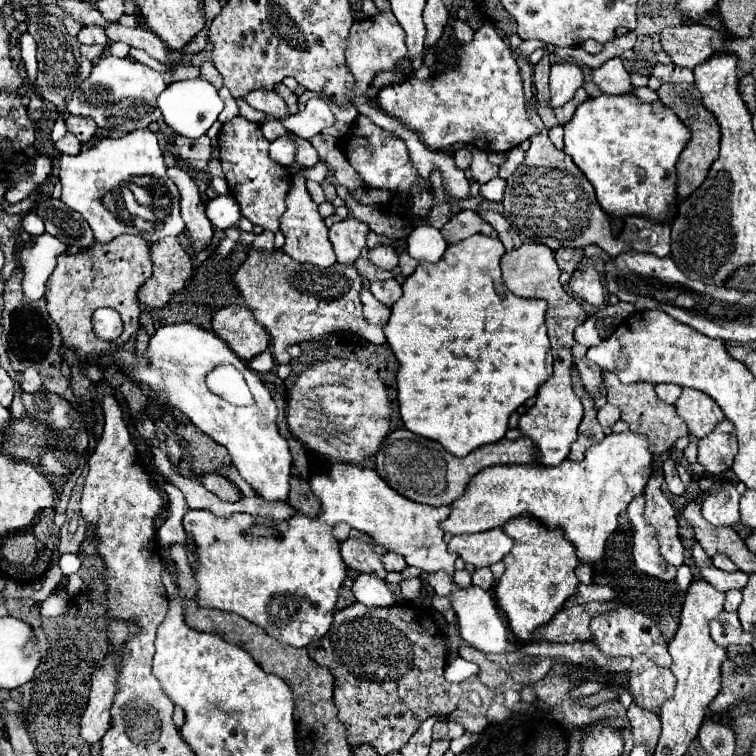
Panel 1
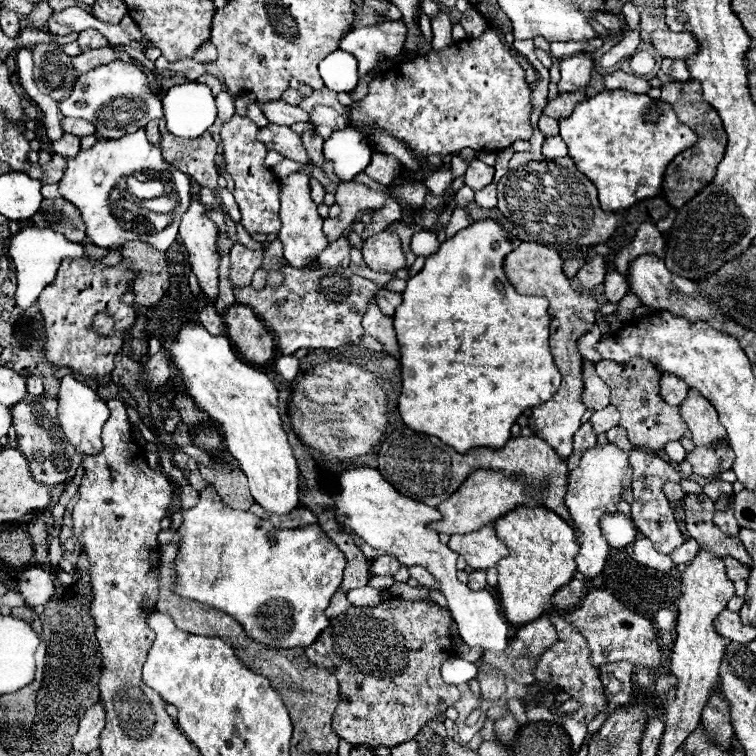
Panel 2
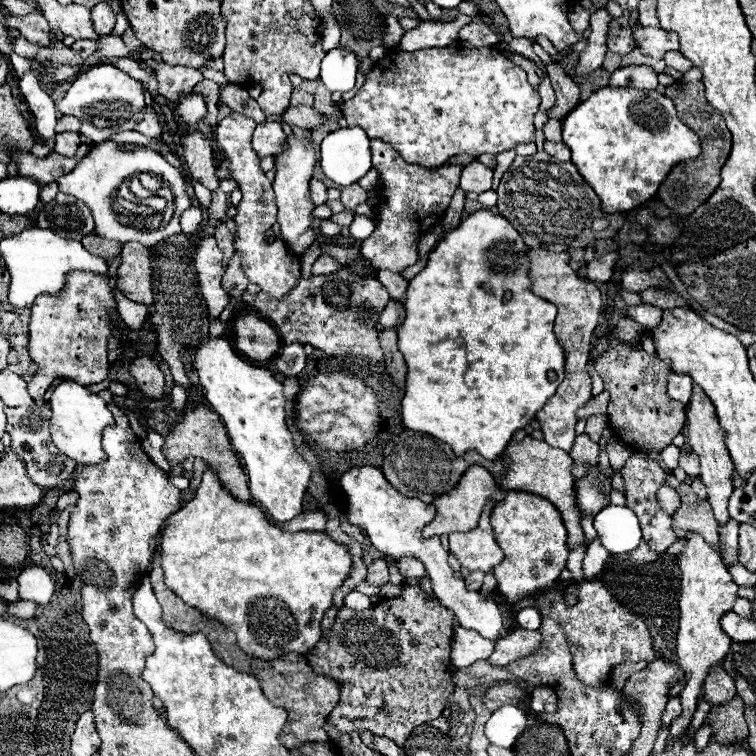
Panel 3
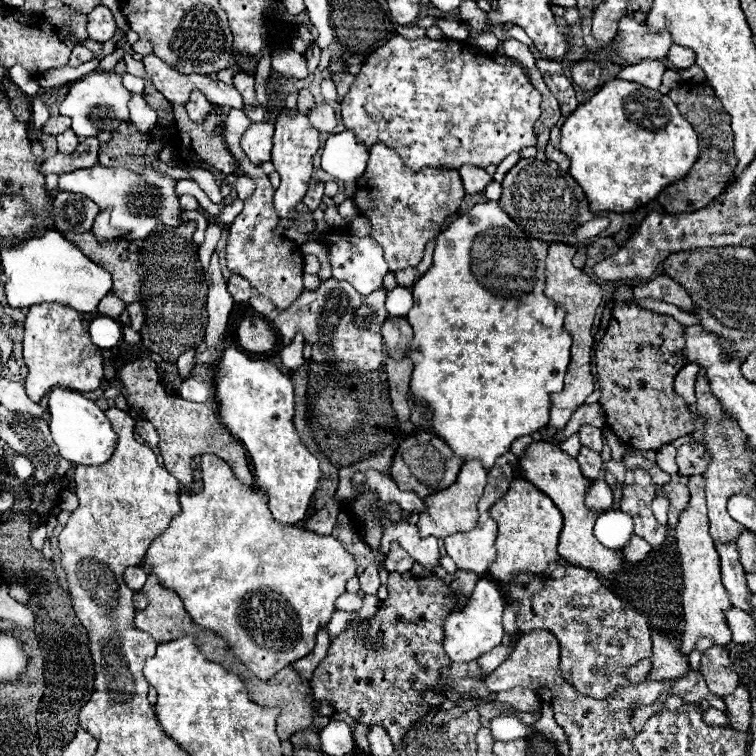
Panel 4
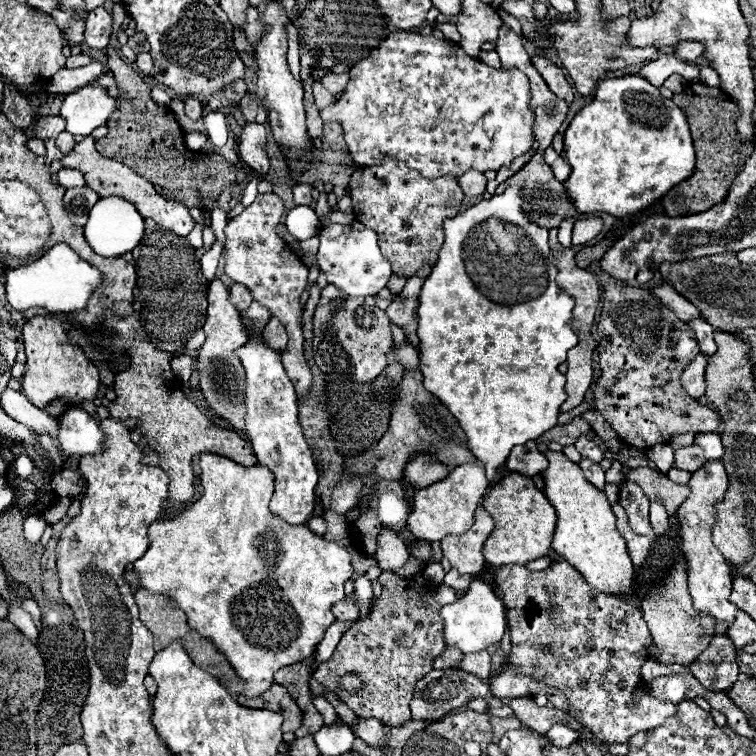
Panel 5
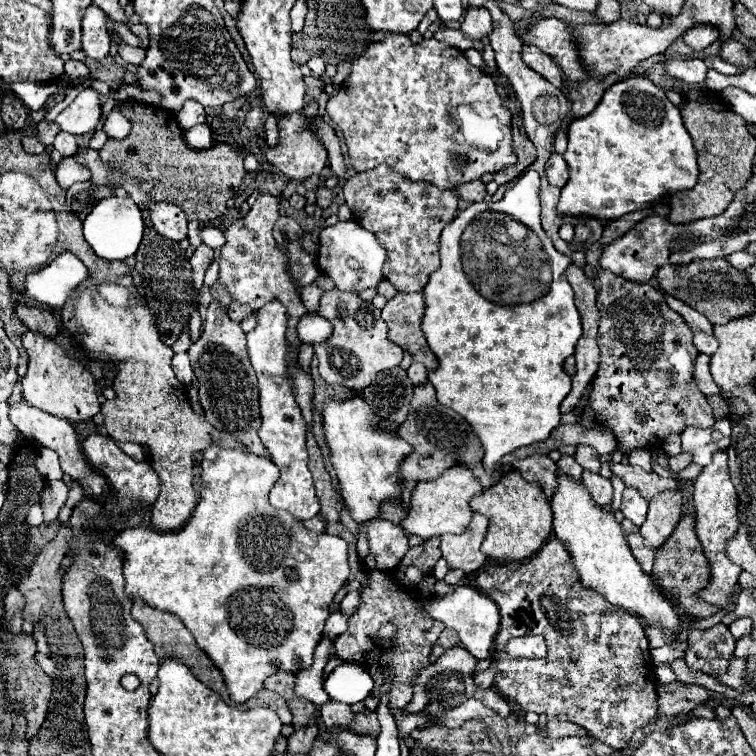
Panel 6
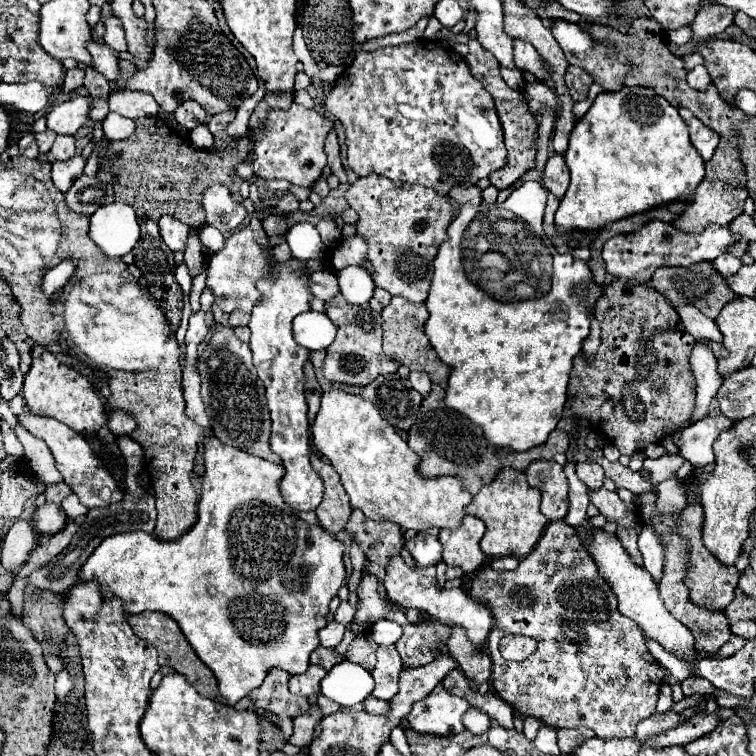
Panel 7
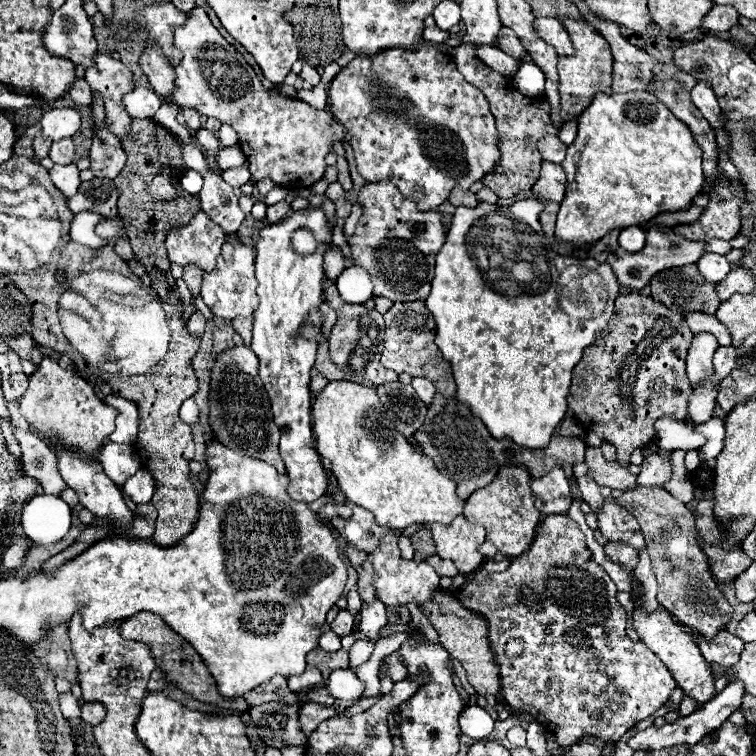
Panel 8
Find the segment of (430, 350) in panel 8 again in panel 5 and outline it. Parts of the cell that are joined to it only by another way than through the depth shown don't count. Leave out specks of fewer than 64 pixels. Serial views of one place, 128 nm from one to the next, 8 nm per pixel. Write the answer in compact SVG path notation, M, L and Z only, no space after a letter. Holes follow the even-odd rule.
M422 268L416 276L408 278L404 290L392 300L392 304L386 308L386 314L388 318L392 320L392 324L400 326L408 338L408 342L420 352L420 340L416 336L416 304L418 304L418 298L420 298L420 288L424 284L424 280L428 278L430 274L430 268Z

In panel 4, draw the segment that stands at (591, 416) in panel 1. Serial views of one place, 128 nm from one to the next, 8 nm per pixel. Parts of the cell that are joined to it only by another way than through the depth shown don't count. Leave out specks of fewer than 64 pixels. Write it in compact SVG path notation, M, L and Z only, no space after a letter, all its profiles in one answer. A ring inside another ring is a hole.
M582 446L576 460L578 460L580 470L582 470L582 474L584 474L586 478L596 480L596 478L600 476L600 472L602 472L602 458L600 458L598 452L592 452L592 450L588 450L588 448Z

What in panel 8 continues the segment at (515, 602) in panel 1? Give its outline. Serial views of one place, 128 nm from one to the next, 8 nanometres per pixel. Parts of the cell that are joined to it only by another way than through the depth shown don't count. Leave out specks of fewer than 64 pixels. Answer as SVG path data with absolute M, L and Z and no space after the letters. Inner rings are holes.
M506 466L496 478L476 490L464 504L464 518L472 524L486 528L486 542L478 548L486 558L516 558L528 550L534 540L534 530L542 514L534 508L534 496L530 490L532 476L524 466Z

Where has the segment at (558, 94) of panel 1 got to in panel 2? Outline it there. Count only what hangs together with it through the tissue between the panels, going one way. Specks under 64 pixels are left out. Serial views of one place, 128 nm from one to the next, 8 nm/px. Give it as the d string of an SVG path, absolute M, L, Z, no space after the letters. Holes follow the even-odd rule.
M576 54L572 58L566 58L560 62L560 82L558 82L558 92L574 92L582 86L586 86L590 82L590 76L592 76L592 68L594 68L594 62L592 62L592 54Z

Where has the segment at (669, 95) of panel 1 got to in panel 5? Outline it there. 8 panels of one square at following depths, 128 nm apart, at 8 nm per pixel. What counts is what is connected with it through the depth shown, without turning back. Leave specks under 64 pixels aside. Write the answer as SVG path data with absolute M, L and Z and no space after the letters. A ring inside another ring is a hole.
M700 82L686 84L680 94L672 96L672 100L688 118L696 150L696 170L688 180L674 186L662 198L662 204L668 216L690 216L706 212L708 208L724 202L724 196L728 196L730 192L732 180L740 174L740 168L744 168L746 158L752 156L754 144L752 140L738 138L736 120L740 118L740 110L720 88L710 88Z

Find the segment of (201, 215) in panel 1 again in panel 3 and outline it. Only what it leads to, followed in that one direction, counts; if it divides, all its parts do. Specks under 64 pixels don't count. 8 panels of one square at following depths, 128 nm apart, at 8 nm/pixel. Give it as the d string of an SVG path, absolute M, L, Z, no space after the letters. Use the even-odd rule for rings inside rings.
M206 238L202 244L198 244L194 266L198 270L202 296L208 304L208 316L210 320L218 320L218 316L230 304L230 296L220 286L224 274L222 250L216 246L214 238Z

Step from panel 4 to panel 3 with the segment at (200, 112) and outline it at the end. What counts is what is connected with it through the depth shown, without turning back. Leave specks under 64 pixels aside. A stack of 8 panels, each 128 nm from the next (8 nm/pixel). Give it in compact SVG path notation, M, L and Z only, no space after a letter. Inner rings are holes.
M202 80L200 84L194 86L196 94L202 94L204 96L204 102L206 102L206 108L208 108L208 122L211 126L216 126L216 114L219 112L218 107L218 84L212 82L212 80Z

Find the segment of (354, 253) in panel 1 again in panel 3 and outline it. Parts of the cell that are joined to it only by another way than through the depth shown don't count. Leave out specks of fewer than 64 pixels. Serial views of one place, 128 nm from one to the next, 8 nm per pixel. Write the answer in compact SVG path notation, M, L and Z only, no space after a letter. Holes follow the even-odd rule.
M318 256L318 260L314 262L314 266L312 266L312 274L316 274L316 276L324 276L324 274L330 274L330 272L336 272L336 270L340 270L342 266L340 264L336 264L330 256Z

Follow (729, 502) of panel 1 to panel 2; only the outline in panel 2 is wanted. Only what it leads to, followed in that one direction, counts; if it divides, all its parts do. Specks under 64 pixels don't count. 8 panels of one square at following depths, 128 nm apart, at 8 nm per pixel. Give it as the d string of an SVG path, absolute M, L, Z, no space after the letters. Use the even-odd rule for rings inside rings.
M730 498L730 504L728 504L728 510L726 512L716 512L714 514L714 524L728 536L738 536L740 532L740 526L736 524L736 518L732 514L732 502L734 498Z

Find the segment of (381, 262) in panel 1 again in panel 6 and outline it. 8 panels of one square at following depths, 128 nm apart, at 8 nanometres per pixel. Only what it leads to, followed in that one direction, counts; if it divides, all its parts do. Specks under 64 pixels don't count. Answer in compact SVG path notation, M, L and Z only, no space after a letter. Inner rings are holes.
M380 166L352 176L344 186L344 200L354 220L370 230L386 248L384 278L398 292L422 292L430 274L440 268L440 232L454 220L458 196L454 190L440 190L426 182L412 182L406 176Z

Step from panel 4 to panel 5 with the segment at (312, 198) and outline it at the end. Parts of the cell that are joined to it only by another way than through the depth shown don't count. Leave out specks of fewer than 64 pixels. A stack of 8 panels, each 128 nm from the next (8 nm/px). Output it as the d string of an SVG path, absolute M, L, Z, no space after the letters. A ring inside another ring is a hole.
M298 184L294 186L294 204L296 206L306 206L312 202L312 184Z

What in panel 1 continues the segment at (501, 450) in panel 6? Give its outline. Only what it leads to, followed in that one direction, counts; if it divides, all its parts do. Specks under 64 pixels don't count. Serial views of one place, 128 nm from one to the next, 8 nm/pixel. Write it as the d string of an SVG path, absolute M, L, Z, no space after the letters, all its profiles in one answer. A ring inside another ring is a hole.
M474 234L462 242L456 244L448 244L444 256L440 258L440 262L430 264L430 262L420 262L418 268L414 270L414 274L410 274L404 284L402 284L402 298L392 306L392 316L384 326L384 334L386 340L394 352L394 356L400 362L398 368L398 402L400 402L400 416L404 426L424 438L436 440L440 442L448 452L452 452L454 456L466 456L472 450L484 446L484 444L494 444L498 440L504 438L506 430L508 430L508 418L512 412L516 412L528 398L536 396L540 386L550 380L552 376L552 352L550 352L550 342L548 342L548 334L546 334L546 302L544 300L530 300L530 298L520 298L514 296L502 282L500 276L500 256L504 256L504 246L498 238L486 236L486 234Z

